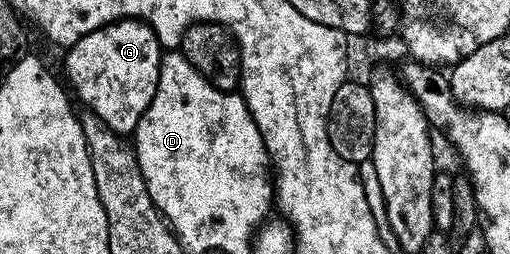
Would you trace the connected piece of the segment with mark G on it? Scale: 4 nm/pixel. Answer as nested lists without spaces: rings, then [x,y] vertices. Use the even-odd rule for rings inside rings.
[[[121,20],[117,24],[105,25],[84,35],[76,44],[65,50],[66,77],[71,85],[69,88],[72,93],[74,88],[73,96],[78,96],[86,104],[85,108],[95,113],[114,133],[133,134],[134,128],[140,123],[144,111],[148,111],[158,90],[163,52],[162,44],[156,39],[152,27],[145,21]]]

